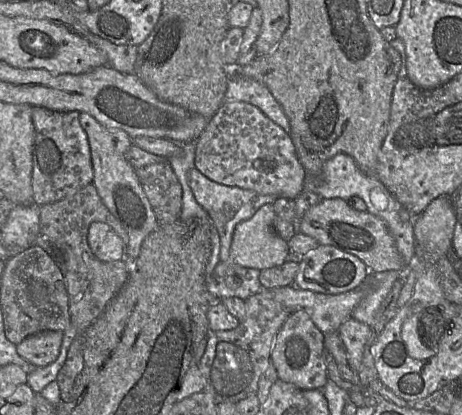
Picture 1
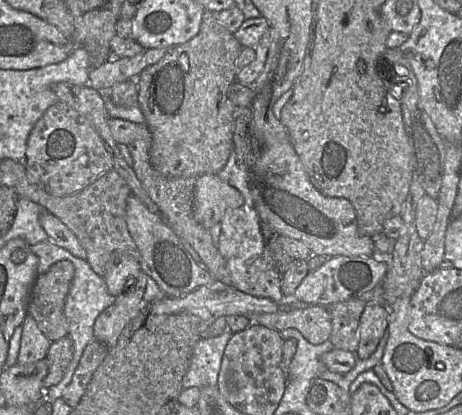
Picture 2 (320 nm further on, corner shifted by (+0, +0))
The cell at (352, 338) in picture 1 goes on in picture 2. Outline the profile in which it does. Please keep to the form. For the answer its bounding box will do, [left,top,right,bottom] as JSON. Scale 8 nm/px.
[358,303,389,359]

